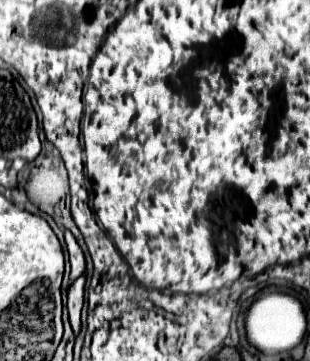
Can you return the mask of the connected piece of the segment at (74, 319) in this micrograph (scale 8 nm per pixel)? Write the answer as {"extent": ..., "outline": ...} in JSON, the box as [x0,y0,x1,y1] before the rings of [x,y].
{"extent":[68,276,84,335],"outline":[[[80,276],[70,288],[68,288],[68,316],[70,326],[77,335],[81,330],[81,313],[84,306],[84,276]]]}

